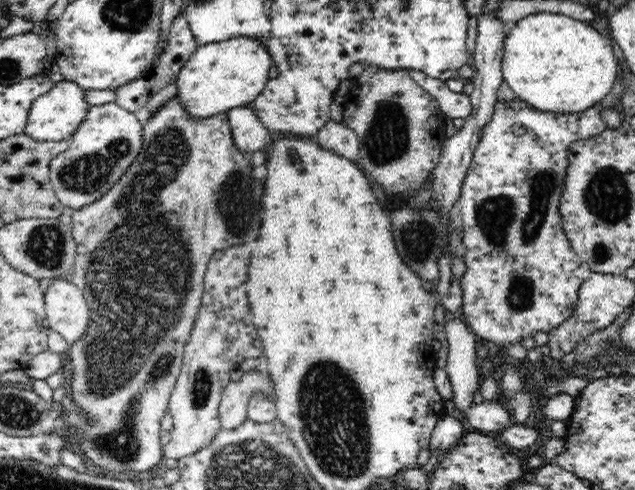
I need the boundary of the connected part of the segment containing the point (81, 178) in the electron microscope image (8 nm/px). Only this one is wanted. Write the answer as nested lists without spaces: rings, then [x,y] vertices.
[[[118,103],[89,107],[86,118],[69,139],[69,148],[59,153],[50,165],[50,179],[60,203],[73,212],[105,196],[138,157],[143,137],[143,126],[136,115]]]

